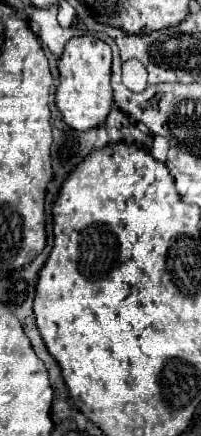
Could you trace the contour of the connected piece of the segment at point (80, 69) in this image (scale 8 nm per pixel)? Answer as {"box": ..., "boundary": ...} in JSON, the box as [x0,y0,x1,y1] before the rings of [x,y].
{"box":[55,36,113,132],"boundary":[[[77,36],[67,42],[65,52],[59,58],[59,88],[55,92],[55,102],[65,124],[73,130],[87,132],[91,128],[99,128],[107,120],[113,104],[111,48],[103,40]]]}

